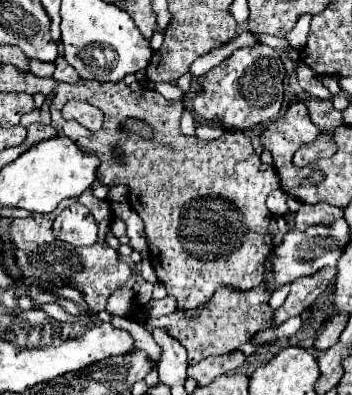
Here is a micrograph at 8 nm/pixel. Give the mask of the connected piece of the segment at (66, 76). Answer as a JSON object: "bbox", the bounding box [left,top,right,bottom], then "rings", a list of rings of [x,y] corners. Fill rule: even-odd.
{"bbox":[53,57,79,83],"rings":[[[57,57],[55,65],[57,65],[57,69],[55,69],[55,73],[53,73],[53,79],[55,79],[55,81],[71,83],[71,81],[77,81],[77,79],[79,79],[77,71],[65,61],[65,57]]]}

